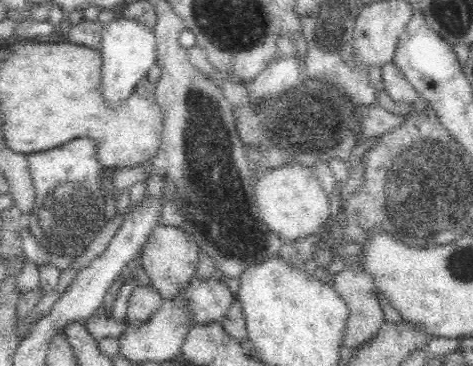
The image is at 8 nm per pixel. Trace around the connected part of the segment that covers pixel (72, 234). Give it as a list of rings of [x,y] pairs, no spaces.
[[[80,137],[53,149],[29,154],[26,158],[37,207],[24,218],[25,227],[51,255],[80,256],[107,222],[103,206],[104,169],[97,159],[96,143],[91,138]]]

